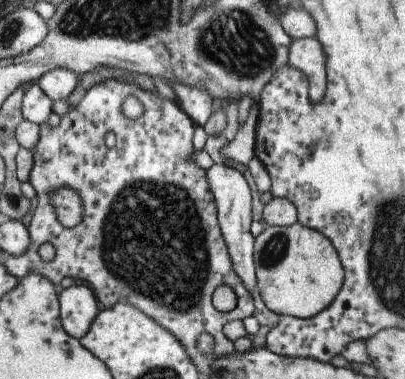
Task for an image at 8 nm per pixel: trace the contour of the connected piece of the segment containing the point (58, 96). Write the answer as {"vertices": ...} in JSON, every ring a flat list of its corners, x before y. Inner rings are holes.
{"vertices":[[52,68,36,80,36,86,46,94,53,104,56,104,68,99,77,80,78,75,66,68]]}

